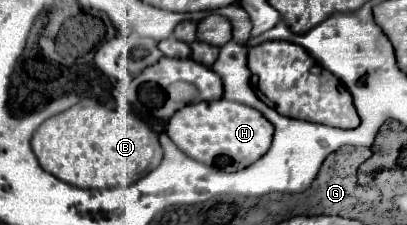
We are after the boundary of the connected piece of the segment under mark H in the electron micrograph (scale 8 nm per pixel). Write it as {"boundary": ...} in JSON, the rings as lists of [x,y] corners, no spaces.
{"boundary":[[[220,98],[214,102],[196,102],[178,110],[168,120],[166,134],[190,158],[222,172],[236,172],[254,164],[262,154],[266,154],[272,144],[274,126],[258,110]]]}

